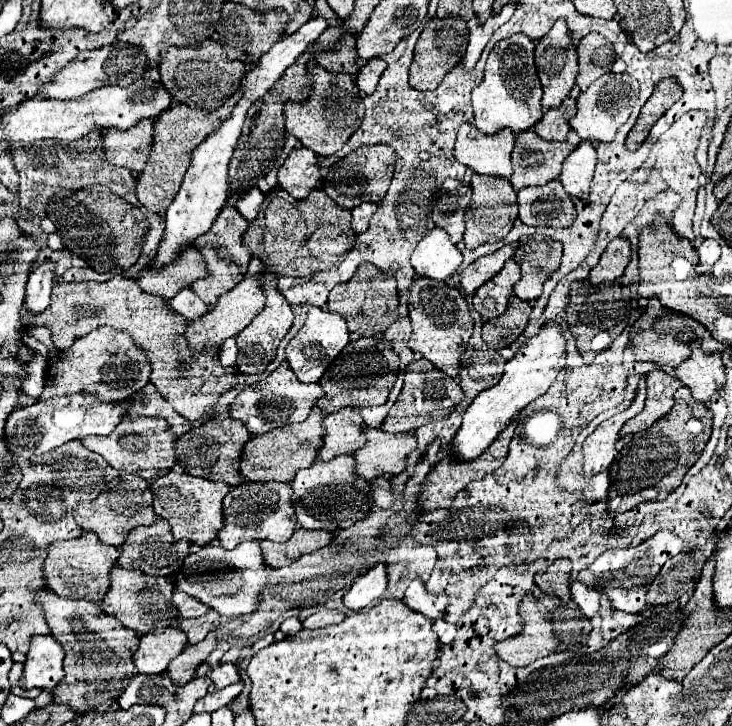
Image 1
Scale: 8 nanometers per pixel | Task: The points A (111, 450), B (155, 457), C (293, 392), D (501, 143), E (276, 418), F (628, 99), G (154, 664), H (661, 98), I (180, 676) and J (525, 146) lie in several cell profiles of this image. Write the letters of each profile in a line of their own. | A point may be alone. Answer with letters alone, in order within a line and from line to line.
A B
C E
D
F
G
H
I
J

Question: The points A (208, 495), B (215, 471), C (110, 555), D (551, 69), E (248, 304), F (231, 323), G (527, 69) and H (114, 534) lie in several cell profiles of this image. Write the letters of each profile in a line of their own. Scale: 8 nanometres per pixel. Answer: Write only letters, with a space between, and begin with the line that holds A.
A
B
C
D
E F
G
H

